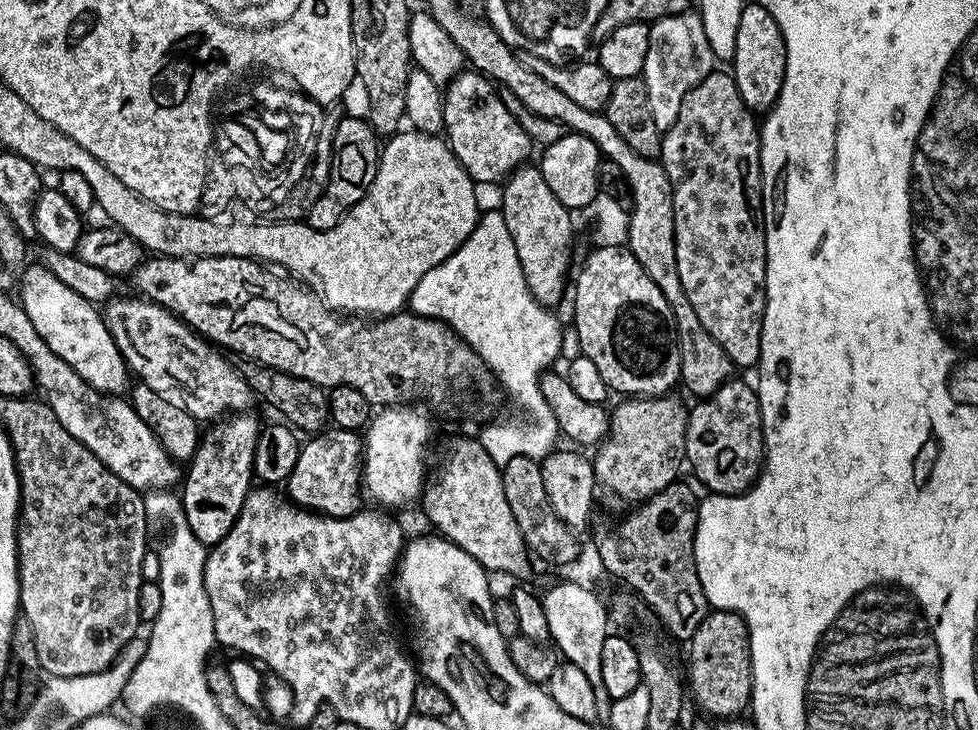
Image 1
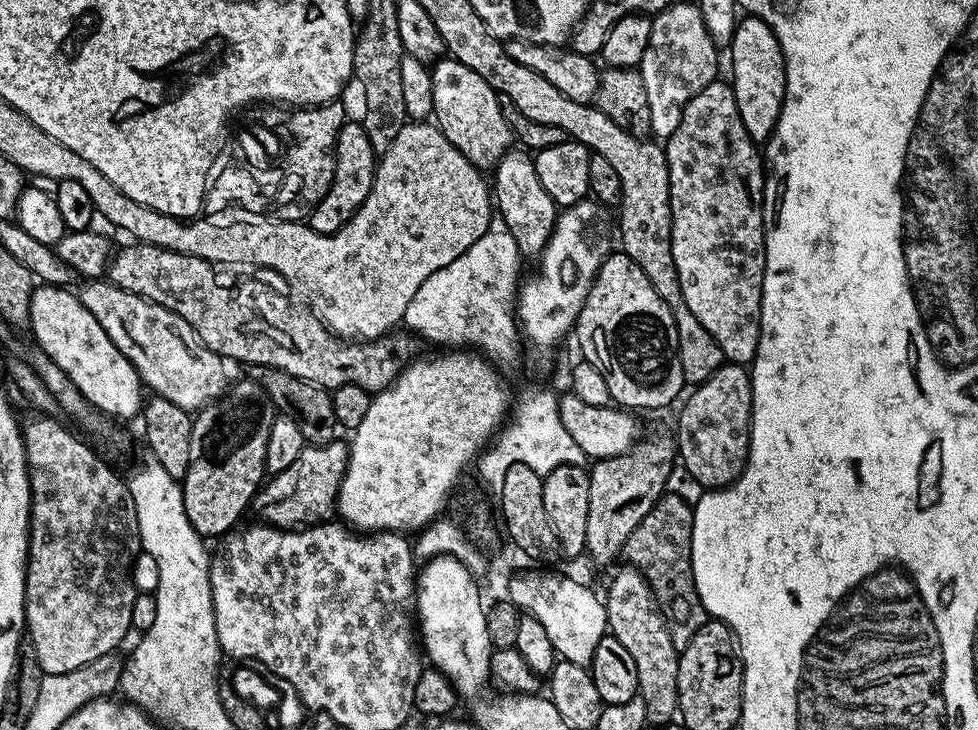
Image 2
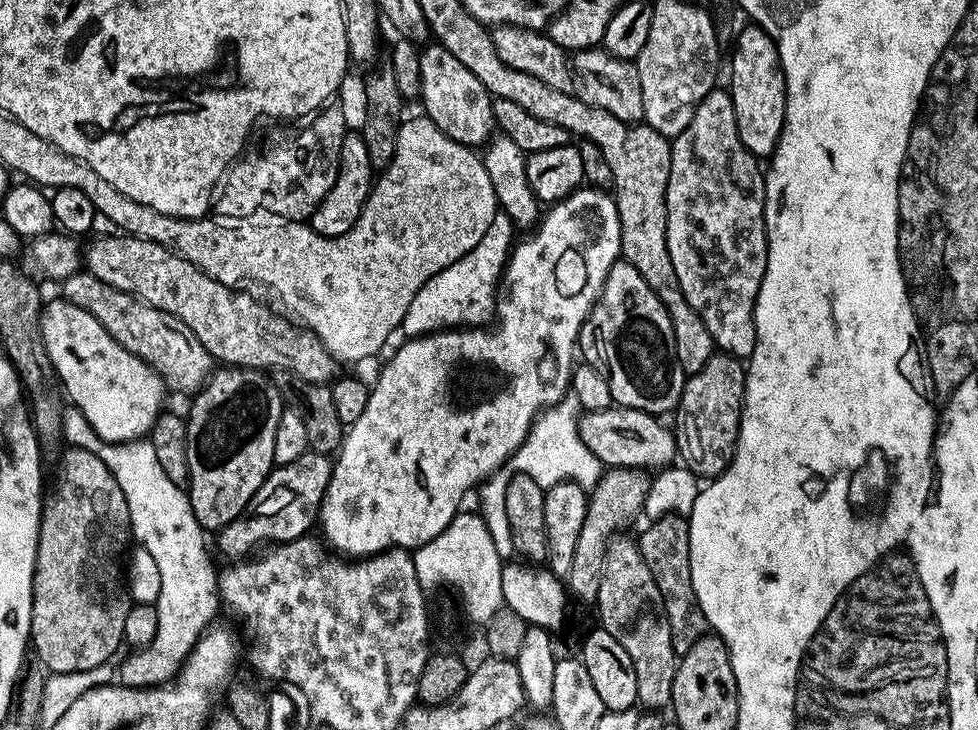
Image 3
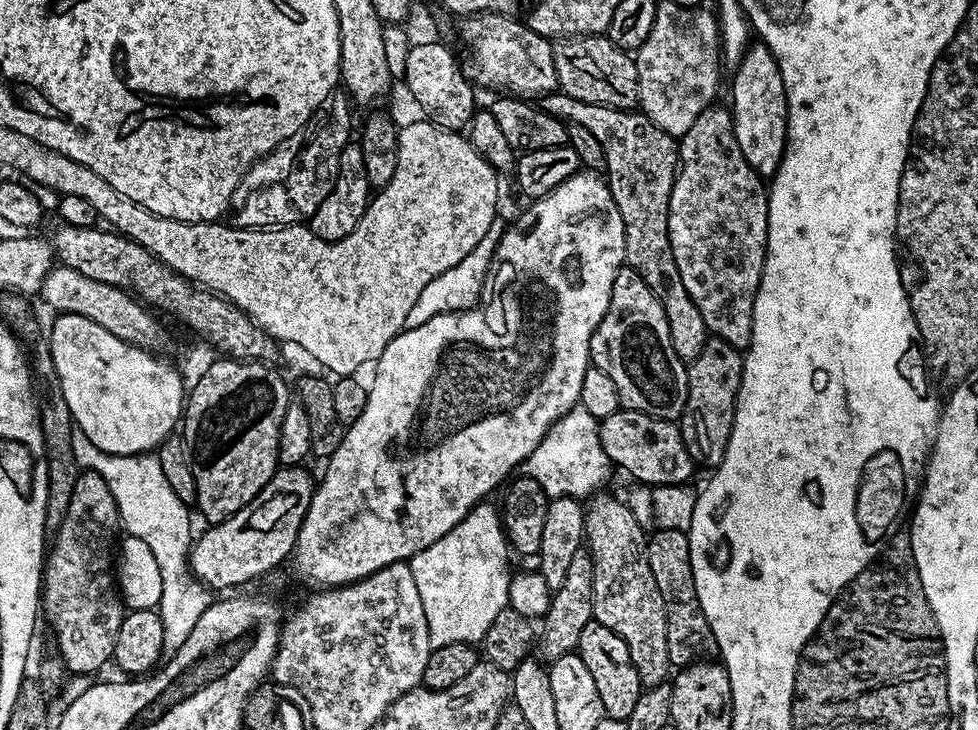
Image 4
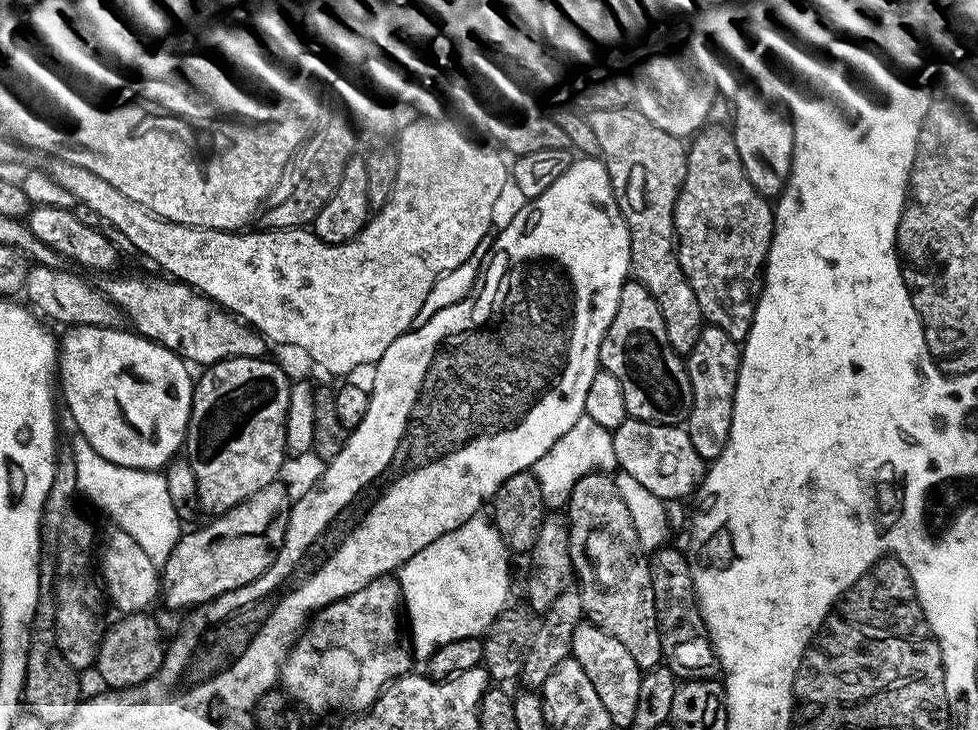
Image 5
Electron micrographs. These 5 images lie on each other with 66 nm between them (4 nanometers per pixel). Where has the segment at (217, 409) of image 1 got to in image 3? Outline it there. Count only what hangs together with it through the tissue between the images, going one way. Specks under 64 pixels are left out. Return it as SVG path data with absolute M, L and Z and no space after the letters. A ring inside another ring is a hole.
M87 270L75 272L62 282L63 299L69 300L74 306L94 314L98 322L110 335L118 341L130 354L142 358L156 375L164 381L169 389L176 392L188 392L195 394L204 387L208 377L214 371L214 361L206 346L198 342L198 338L178 318L174 318L168 312L158 310L150 306L145 300L139 300L137 296L126 294L114 286L106 286L98 278L94 278Z

